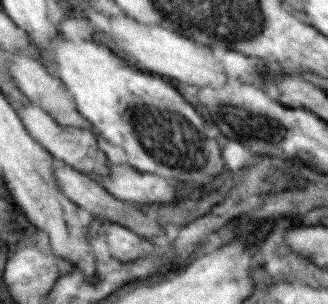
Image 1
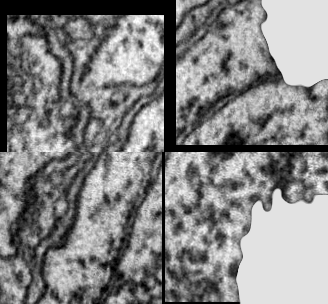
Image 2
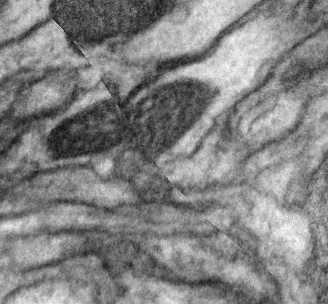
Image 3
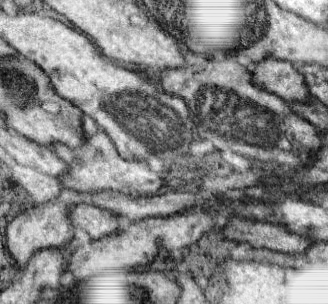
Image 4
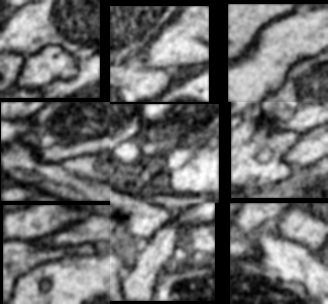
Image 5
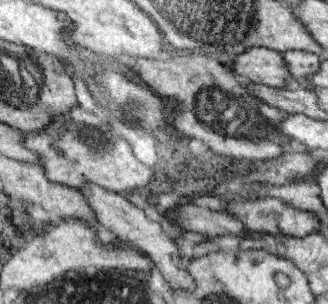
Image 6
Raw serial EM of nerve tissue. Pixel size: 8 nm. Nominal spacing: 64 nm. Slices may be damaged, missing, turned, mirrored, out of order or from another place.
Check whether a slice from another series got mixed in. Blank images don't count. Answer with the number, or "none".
2

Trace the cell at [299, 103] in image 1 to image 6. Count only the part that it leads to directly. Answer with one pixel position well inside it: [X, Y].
[261, 65]

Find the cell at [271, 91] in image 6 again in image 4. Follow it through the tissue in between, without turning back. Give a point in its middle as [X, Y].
[315, 113]

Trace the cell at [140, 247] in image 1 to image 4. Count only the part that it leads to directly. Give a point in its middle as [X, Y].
[97, 222]

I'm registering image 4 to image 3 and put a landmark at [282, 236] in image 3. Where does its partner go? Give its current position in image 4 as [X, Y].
[37, 245]

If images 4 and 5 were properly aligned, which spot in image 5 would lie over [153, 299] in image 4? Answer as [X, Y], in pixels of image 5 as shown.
[170, 296]

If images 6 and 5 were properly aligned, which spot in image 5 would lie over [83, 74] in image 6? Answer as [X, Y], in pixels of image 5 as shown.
[253, 77]

